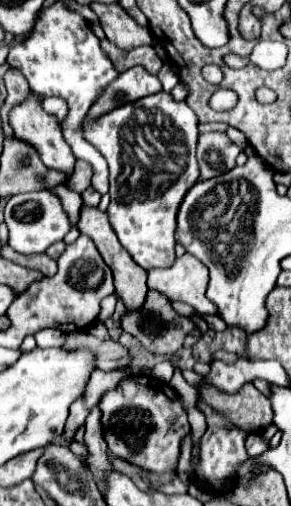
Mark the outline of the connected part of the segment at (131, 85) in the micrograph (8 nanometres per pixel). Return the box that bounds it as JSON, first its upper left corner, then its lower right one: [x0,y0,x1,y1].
[87,67,161,119]

